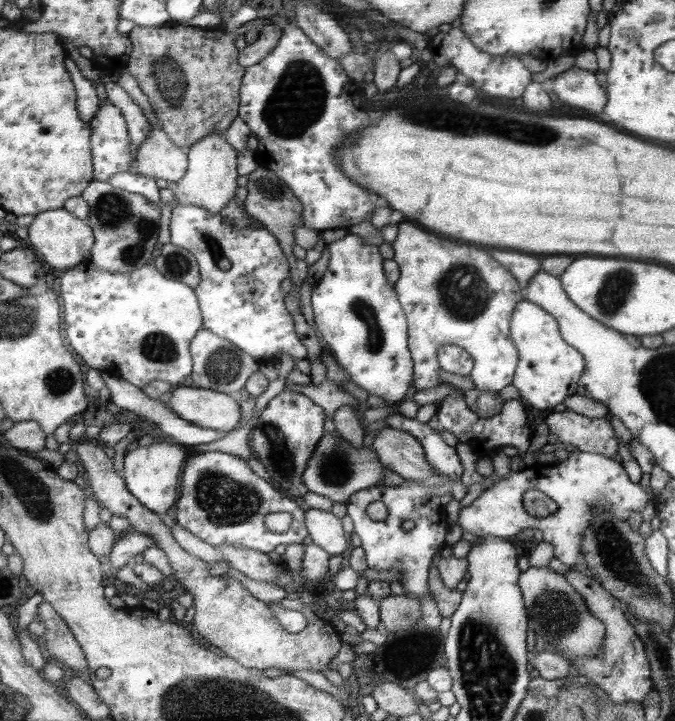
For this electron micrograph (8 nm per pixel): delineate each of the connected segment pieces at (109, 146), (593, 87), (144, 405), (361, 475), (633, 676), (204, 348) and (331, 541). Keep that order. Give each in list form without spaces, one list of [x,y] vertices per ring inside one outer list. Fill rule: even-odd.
[[[101,100],[101,110],[99,110],[99,114],[95,116],[95,120],[93,122],[89,122],[91,124],[91,128],[93,128],[93,152],[95,152],[95,178],[97,180],[101,180],[101,182],[107,182],[109,178],[113,178],[115,174],[119,174],[119,172],[127,172],[129,168],[133,168],[133,164],[137,164],[137,162],[133,162],[131,160],[131,134],[129,134],[129,124],[127,124],[127,118],[125,118],[125,114],[123,114],[123,110],[121,108],[115,108],[113,104],[111,104],[111,100]]]
[[[569,68],[561,72],[557,78],[553,78],[551,90],[563,104],[589,110],[591,114],[599,114],[609,102],[607,92],[603,86],[599,86],[595,74],[589,70]]]
[[[103,372],[103,376],[105,376],[105,380],[109,382],[107,386],[109,386],[109,390],[111,390],[111,398],[113,398],[113,402],[115,402],[119,408],[131,410],[131,412],[133,412],[135,416],[139,416],[141,420],[149,420],[149,422],[157,424],[157,426],[163,430],[165,438],[169,438],[171,442],[183,444],[183,446],[197,446],[197,448],[203,450],[203,448],[207,448],[207,446],[211,446],[213,442],[217,442],[217,440],[223,438],[223,432],[217,432],[217,430],[213,430],[213,428],[203,428],[203,426],[197,426],[197,424],[181,418],[169,404],[159,402],[159,400],[153,400],[151,396],[147,396],[143,388],[139,388],[139,386],[135,386],[135,384],[123,380],[123,378],[111,376],[111,374],[107,374],[107,372]]]
[[[335,430],[331,434],[325,434],[321,444],[317,446],[309,462],[309,468],[305,472],[305,484],[311,492],[321,494],[333,500],[335,504],[349,504],[353,494],[381,486],[383,474],[385,474],[385,466],[379,462],[379,452],[373,446],[355,448],[351,440],[343,438],[341,432]]]
[[[567,572],[567,580],[571,586],[585,598],[591,614],[599,618],[605,624],[607,630],[607,652],[599,654],[599,658],[579,658],[575,660],[575,668],[581,676],[589,678],[595,682],[601,690],[605,690],[615,704],[629,704],[637,702],[641,704],[641,698],[653,690],[653,680],[651,680],[651,664],[647,662],[647,654],[643,648],[643,640],[635,636],[635,628],[627,622],[625,618],[625,606],[621,600],[611,596],[609,592],[603,590],[603,586],[591,582],[585,574],[579,572]]]
[[[205,328],[193,340],[191,354],[195,358],[195,374],[191,376],[193,384],[203,390],[217,390],[217,392],[225,392],[225,394],[247,388],[247,382],[251,380],[253,374],[259,374],[259,366],[261,366],[261,362],[255,360],[249,352],[241,350],[231,340],[225,340],[219,334],[205,330]]]
[[[309,510],[307,512],[307,528],[311,534],[311,540],[321,546],[329,556],[349,556],[351,548],[347,546],[345,530],[341,518],[337,518],[331,512],[323,510]]]

